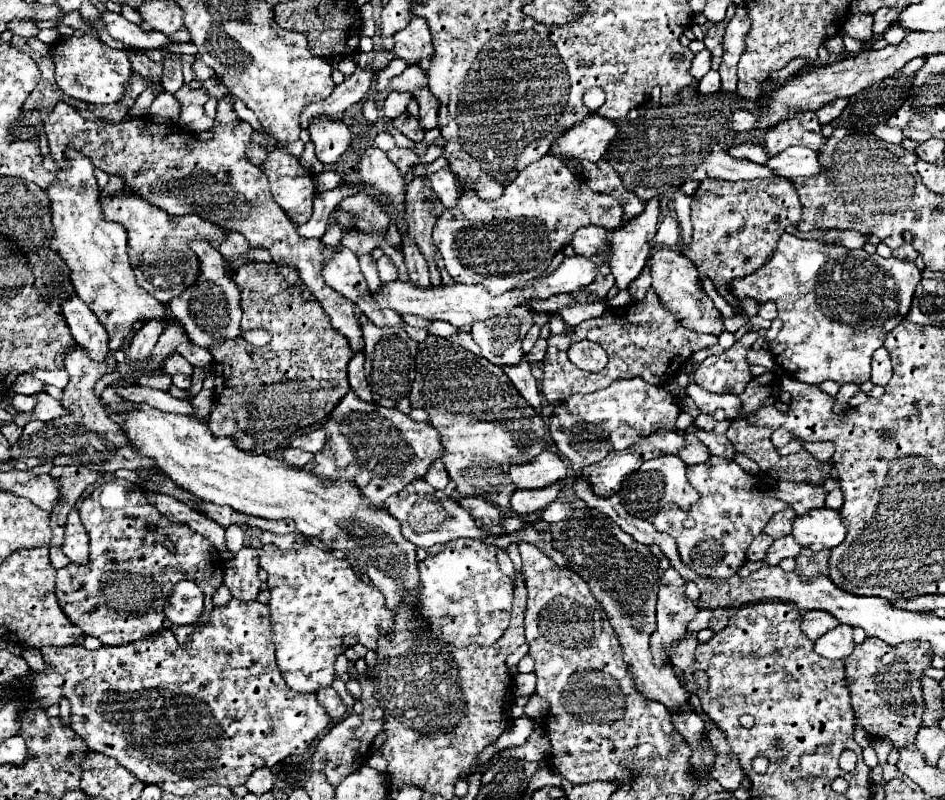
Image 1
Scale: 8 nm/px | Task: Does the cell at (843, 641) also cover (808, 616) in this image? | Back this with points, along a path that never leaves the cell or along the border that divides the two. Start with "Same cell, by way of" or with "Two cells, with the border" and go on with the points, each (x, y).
Two cells, with the border (814, 642), (840, 624)

